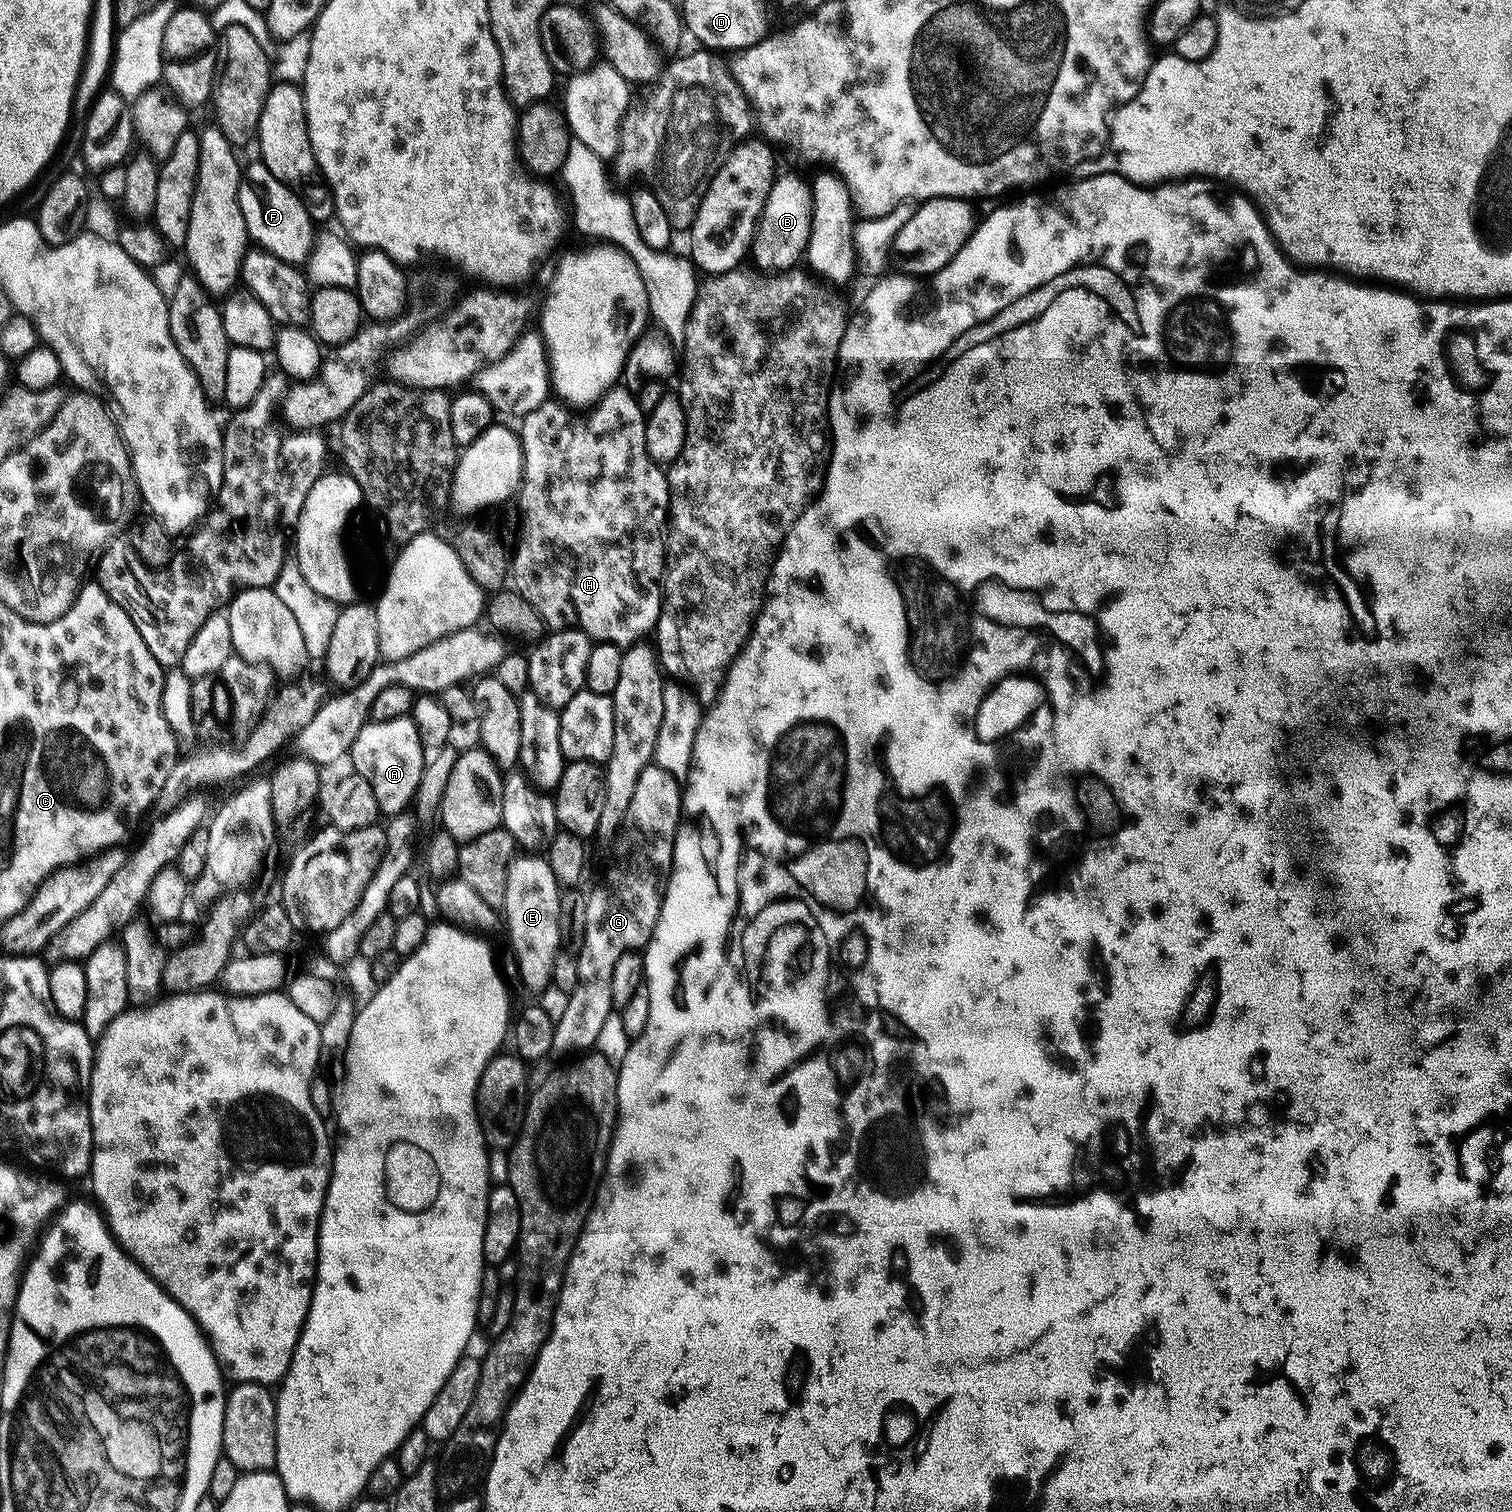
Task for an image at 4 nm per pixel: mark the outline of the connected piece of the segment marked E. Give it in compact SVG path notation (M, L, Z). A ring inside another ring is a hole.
M520 854L512 861L508 870L506 902L502 916L508 919L508 940L516 955L516 966L520 970L520 980L536 994L549 991L554 974L554 958L562 950L560 947L560 927L558 910L562 889L550 874L547 859L536 854Z

